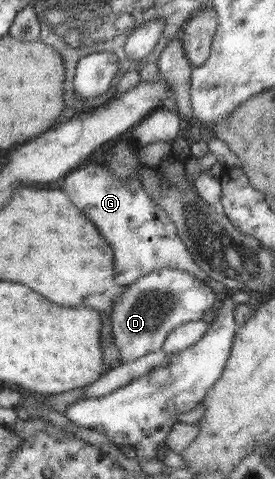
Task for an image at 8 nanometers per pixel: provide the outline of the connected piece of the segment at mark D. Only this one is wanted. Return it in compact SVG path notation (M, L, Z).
M160 269L137 278L125 286L125 293L114 305L111 321L111 338L119 353L120 364L128 364L145 353L162 348L165 336L181 323L201 320L215 304L215 294L205 282L176 269Z

